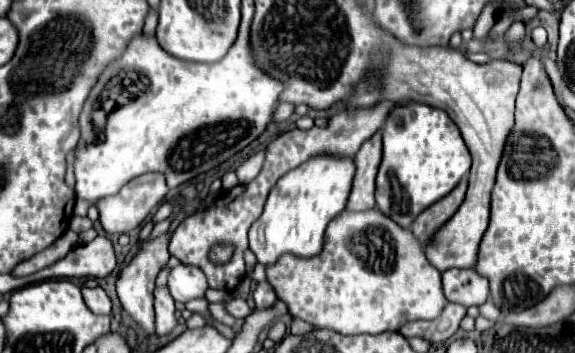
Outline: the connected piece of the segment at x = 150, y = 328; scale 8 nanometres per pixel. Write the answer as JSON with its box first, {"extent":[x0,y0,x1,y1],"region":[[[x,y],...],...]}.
{"extent":[117,234,171,336],"region":[[[163,234],[155,240],[145,242],[143,250],[131,260],[131,264],[123,270],[121,278],[117,280],[117,296],[121,300],[123,310],[143,328],[143,332],[147,336],[155,334],[155,312],[153,312],[153,290],[155,290],[155,278],[159,274],[159,270],[165,266],[165,262],[169,260],[171,254],[167,250],[169,244],[169,234]]]}

